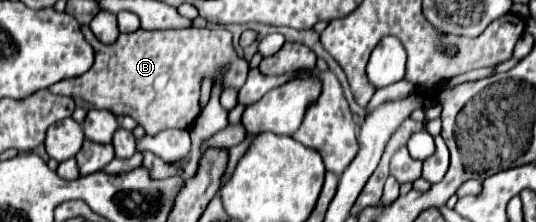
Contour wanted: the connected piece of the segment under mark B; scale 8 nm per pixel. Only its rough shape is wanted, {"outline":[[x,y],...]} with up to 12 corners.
{"outline":[[139,29],[51,85],[147,135],[189,129],[199,85],[249,71],[225,29]]}

